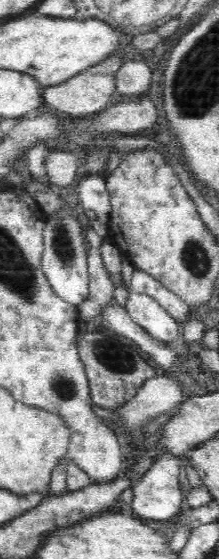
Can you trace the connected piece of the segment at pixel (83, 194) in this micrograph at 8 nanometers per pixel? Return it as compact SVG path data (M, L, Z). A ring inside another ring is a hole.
M88 174L78 179L70 189L73 196L79 199L80 209L91 210L97 214L97 220L108 226L111 216L111 203L106 180L102 175Z

